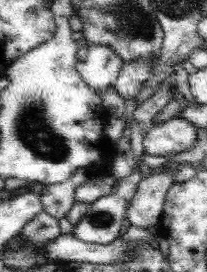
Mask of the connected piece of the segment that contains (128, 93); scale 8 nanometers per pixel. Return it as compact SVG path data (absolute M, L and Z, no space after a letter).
M137 59L134 63L125 62L118 79L113 83L113 88L122 100L131 100L140 94L148 78L150 78L150 59L146 61Z

